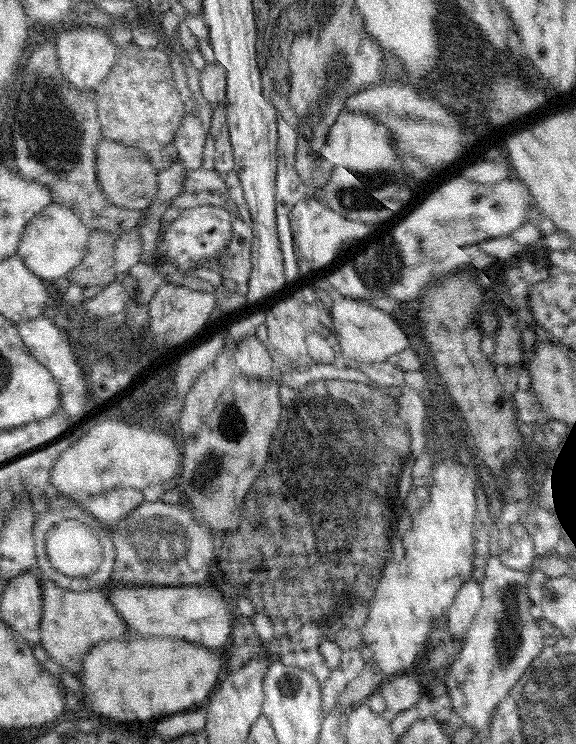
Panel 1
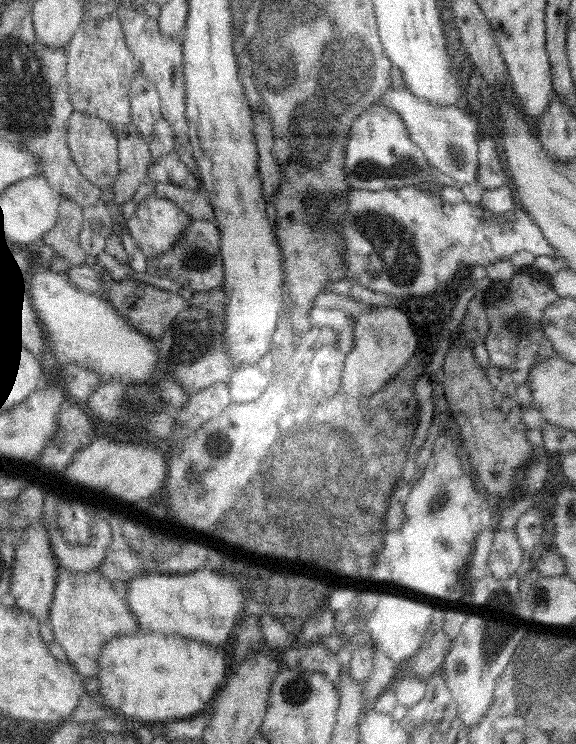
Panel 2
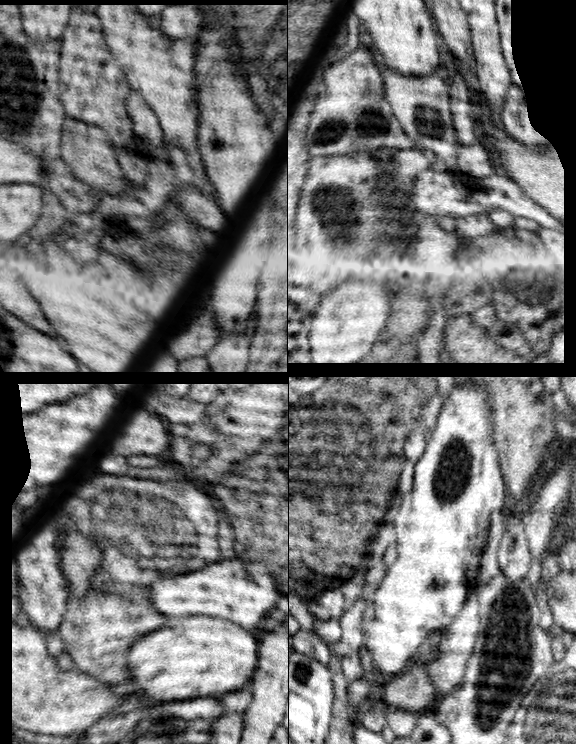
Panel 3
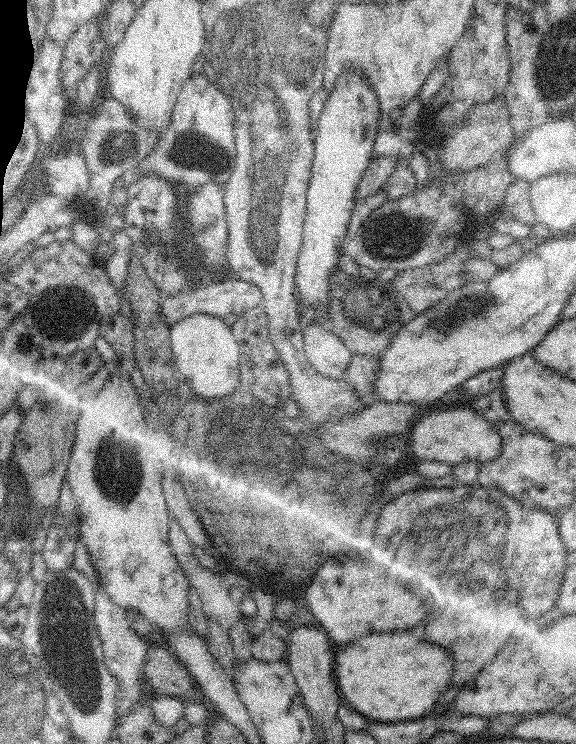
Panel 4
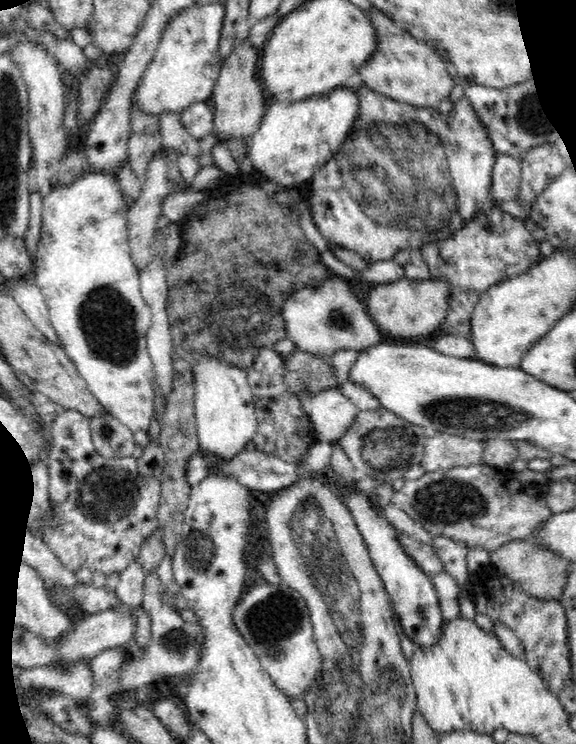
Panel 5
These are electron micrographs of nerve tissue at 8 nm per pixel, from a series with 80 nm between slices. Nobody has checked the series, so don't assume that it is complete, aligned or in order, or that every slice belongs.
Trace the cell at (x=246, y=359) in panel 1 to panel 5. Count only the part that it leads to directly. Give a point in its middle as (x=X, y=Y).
(x=331, y=412)

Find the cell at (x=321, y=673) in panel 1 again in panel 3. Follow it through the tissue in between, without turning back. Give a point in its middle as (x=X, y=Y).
(x=316, y=648)

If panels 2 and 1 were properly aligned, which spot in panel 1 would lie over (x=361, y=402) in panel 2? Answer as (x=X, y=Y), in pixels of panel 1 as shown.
(x=354, y=380)

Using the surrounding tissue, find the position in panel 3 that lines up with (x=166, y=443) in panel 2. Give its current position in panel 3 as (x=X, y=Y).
(x=161, y=423)

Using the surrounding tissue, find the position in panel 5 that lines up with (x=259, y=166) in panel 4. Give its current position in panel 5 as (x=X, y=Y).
(x=327, y=590)

